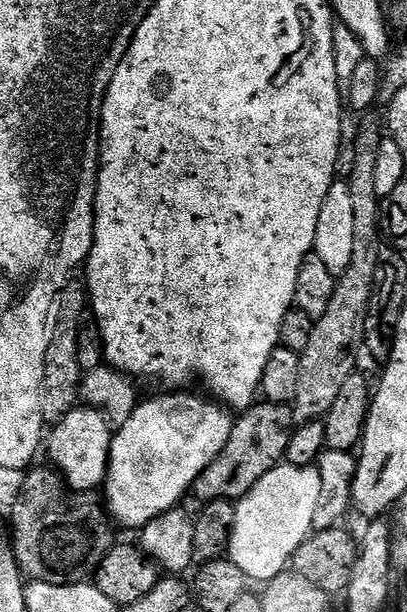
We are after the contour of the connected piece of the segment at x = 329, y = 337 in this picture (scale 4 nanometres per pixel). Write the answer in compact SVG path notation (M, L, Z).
M367 125L359 137L359 158L355 170L349 176L353 195L353 259L349 267L336 280L333 299L329 308L312 324L309 347L301 354L301 379L297 382L297 395L293 402L293 417L296 422L314 421L326 418L327 413L341 395L341 387L352 380L355 357L351 352L363 339L363 328L367 318L367 308L371 302L371 289L375 285L375 271L381 254L375 244L381 241L377 226L381 221L381 201L375 196L373 187L373 167L375 151L379 148L381 134L375 125Z

